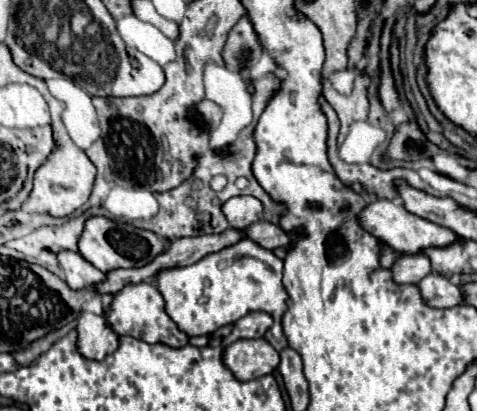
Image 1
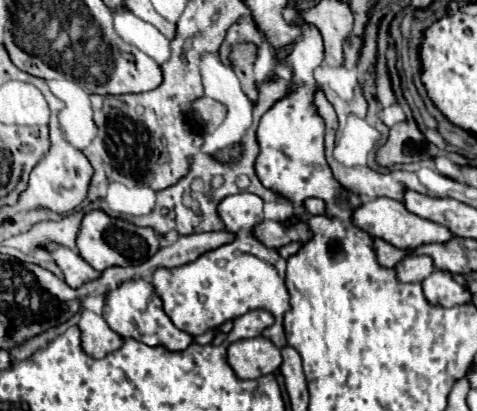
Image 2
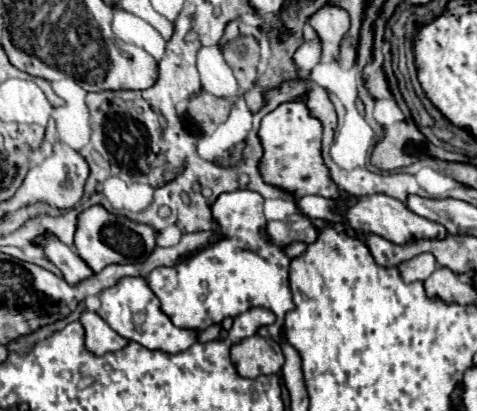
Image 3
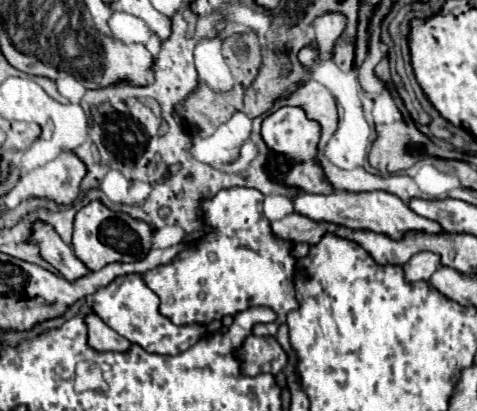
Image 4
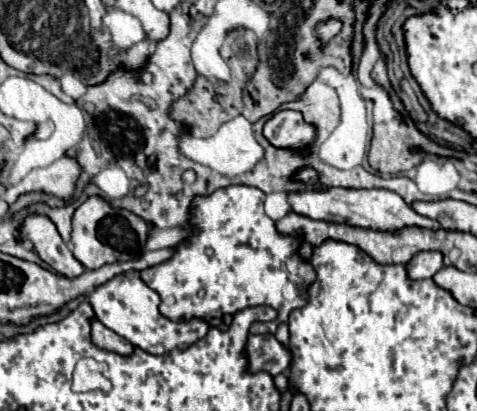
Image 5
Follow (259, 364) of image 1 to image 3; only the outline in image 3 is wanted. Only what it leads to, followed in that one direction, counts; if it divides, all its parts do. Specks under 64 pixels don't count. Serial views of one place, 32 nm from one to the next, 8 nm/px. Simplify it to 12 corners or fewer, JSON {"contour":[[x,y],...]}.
{"contour":[[252,336],[230,356],[244,378],[277,374],[284,363],[272,338]]}

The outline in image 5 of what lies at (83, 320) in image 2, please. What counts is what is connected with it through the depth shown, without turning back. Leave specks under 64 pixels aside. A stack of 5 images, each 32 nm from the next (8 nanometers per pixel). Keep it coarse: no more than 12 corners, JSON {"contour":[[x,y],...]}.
{"contour":[[92,318],[92,344],[102,350],[132,354],[132,344]]}

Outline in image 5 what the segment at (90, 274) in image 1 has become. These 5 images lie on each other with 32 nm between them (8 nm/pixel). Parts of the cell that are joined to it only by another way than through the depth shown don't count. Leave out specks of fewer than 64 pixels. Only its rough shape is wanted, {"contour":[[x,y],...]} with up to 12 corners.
{"contour":[[44,216],[26,218],[22,232],[38,256],[66,278],[86,268]]}

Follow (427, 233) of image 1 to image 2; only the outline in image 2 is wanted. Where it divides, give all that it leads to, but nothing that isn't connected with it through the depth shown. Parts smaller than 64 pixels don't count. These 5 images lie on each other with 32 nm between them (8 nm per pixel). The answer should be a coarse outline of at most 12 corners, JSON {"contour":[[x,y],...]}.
{"contour":[[390,198],[364,200],[354,224],[396,248],[444,244],[448,228]]}

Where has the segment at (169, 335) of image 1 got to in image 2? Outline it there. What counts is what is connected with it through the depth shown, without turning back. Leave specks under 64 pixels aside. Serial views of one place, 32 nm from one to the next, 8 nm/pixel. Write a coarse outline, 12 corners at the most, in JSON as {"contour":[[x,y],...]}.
{"contour":[[144,280],[108,292],[102,316],[122,338],[184,350],[192,344]]}

